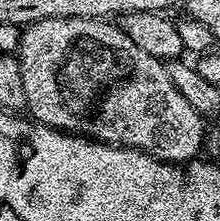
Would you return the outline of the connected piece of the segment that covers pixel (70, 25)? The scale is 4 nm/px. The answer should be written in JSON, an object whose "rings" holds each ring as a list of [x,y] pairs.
{"rings":[[[73,16],[44,18],[22,28],[16,57],[29,115],[38,123],[57,128],[59,132],[77,134],[119,148],[136,148],[167,164],[184,164],[195,159],[204,148],[203,117],[173,85],[167,65],[140,50],[140,46],[136,46],[136,42],[132,42],[117,23],[110,23],[114,22]]]}

